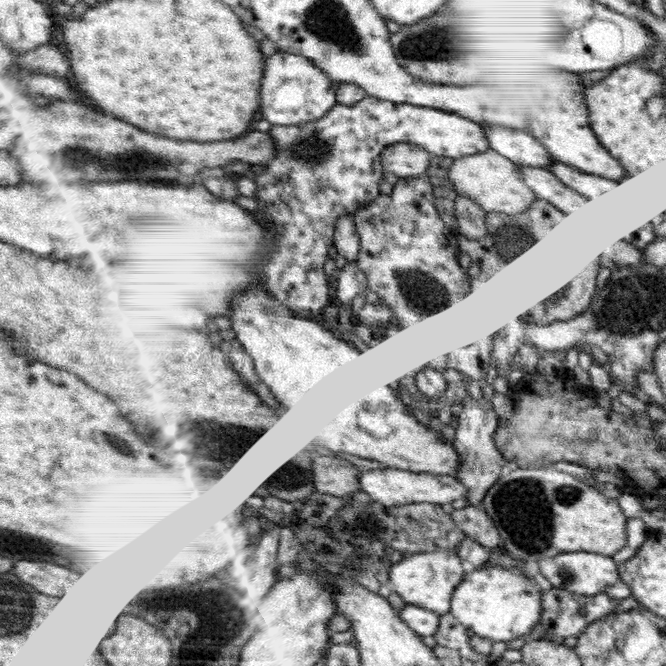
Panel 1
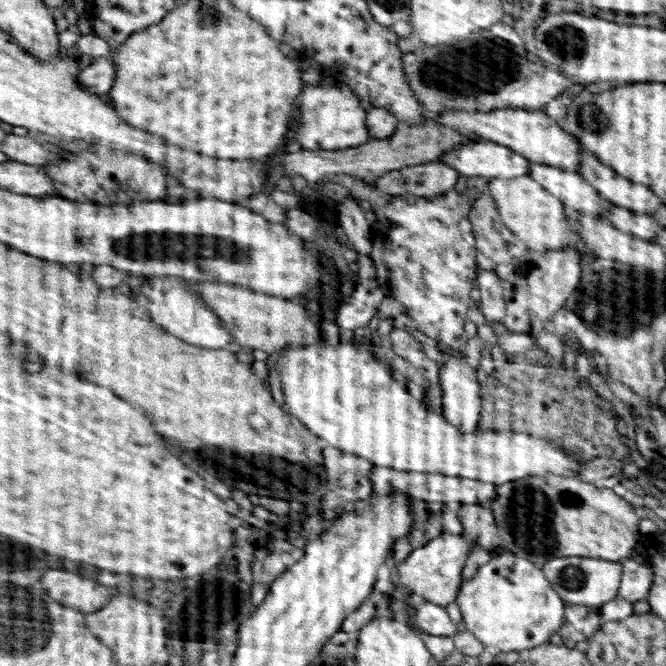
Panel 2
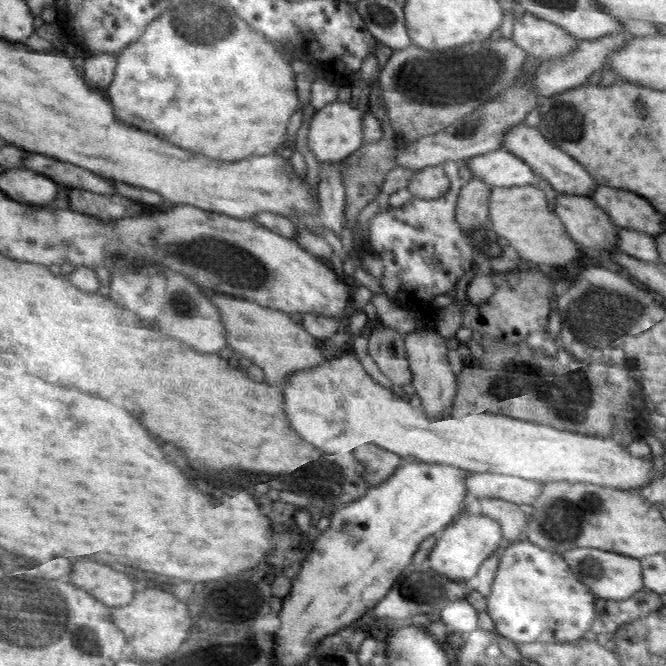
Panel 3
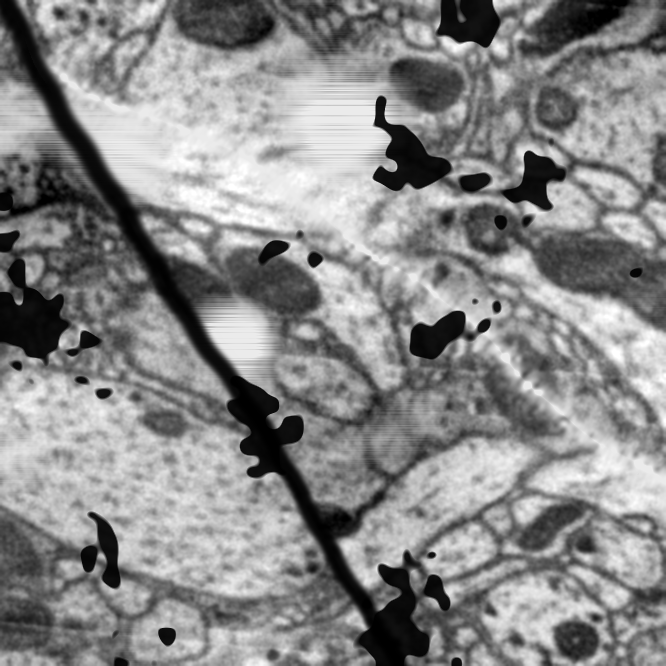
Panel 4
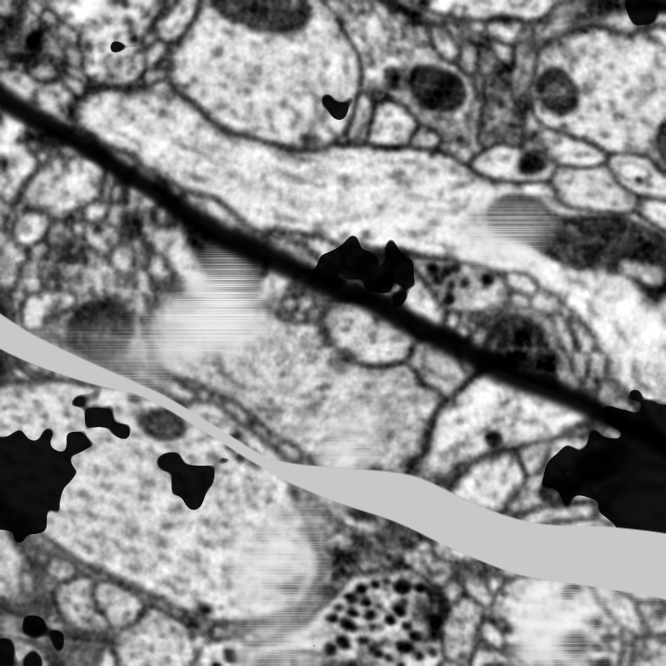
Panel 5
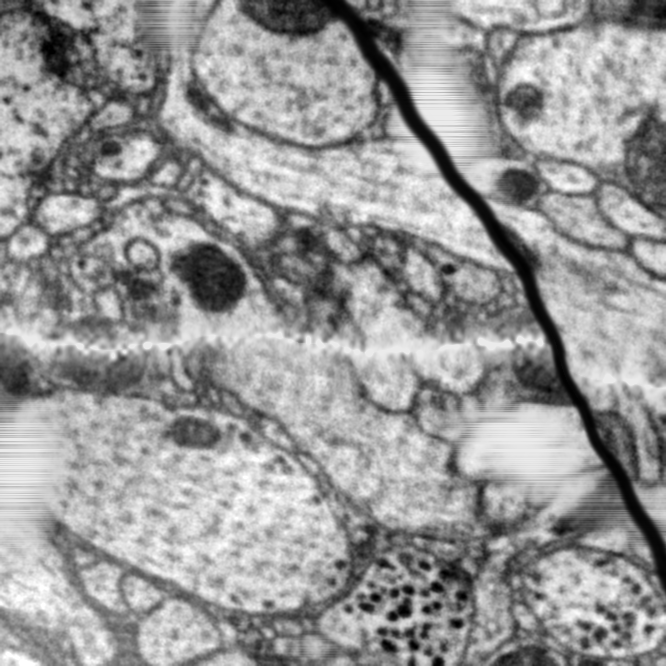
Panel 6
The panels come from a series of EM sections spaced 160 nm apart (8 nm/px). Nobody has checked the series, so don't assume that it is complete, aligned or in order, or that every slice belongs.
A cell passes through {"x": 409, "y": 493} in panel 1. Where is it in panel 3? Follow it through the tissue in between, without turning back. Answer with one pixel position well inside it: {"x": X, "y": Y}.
{"x": 521, "y": 491}

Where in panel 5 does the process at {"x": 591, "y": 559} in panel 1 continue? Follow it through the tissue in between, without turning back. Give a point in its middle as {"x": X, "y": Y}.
{"x": 625, "y": 609}

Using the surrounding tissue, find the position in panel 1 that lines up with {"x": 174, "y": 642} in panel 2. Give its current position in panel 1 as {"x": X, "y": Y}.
{"x": 188, "y": 662}

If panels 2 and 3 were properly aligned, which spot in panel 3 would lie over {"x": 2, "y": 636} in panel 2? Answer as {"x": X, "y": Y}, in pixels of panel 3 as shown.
{"x": 19, "y": 629}

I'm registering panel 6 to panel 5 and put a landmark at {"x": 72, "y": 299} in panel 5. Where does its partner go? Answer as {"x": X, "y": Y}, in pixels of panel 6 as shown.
{"x": 55, "y": 326}

